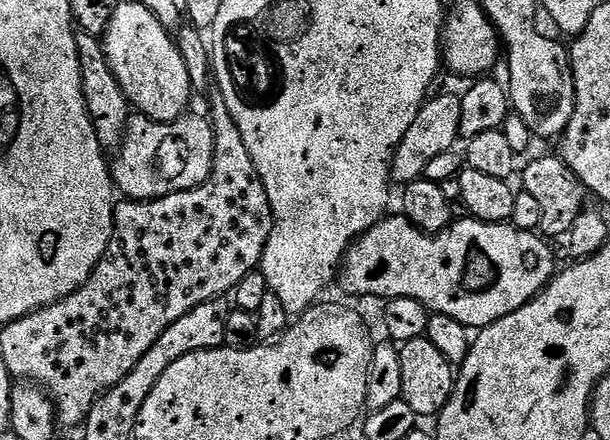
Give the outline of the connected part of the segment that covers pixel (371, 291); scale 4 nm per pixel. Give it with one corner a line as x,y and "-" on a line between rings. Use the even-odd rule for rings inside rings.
385,215
382,220
374,227
370,227
362,234
351,248
348,254
344,256
344,264
342,267
342,285
349,289
352,293
357,293
360,297
384,297
383,299
391,299
394,297
405,297
406,299
418,299
418,303
422,303
432,313
441,313
442,315
450,315
450,319
458,319
458,323
462,323
469,331
479,331
493,325
498,319
502,319
506,315
510,315
514,311
518,311
522,307
526,307
526,303
530,303
540,294
548,282
556,276
558,272
558,264
556,265
556,257
552,254
552,249
547,240
539,232
529,231
526,229
517,229
511,223
497,223
492,219
470,221
453,220
448,228
443,229
440,233
423,233
416,225
411,225
408,218
403,215

